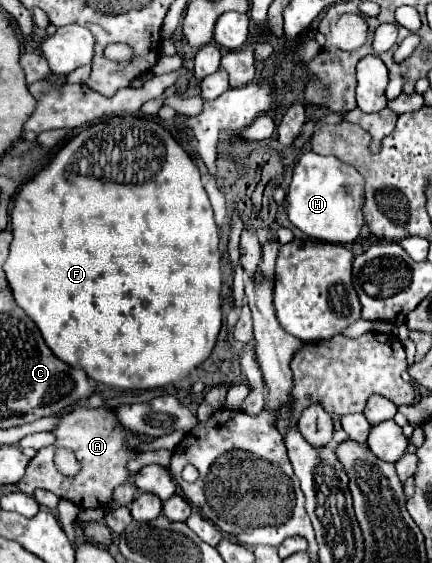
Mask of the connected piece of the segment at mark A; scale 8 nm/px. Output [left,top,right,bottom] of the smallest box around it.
[17,404,139,508]

